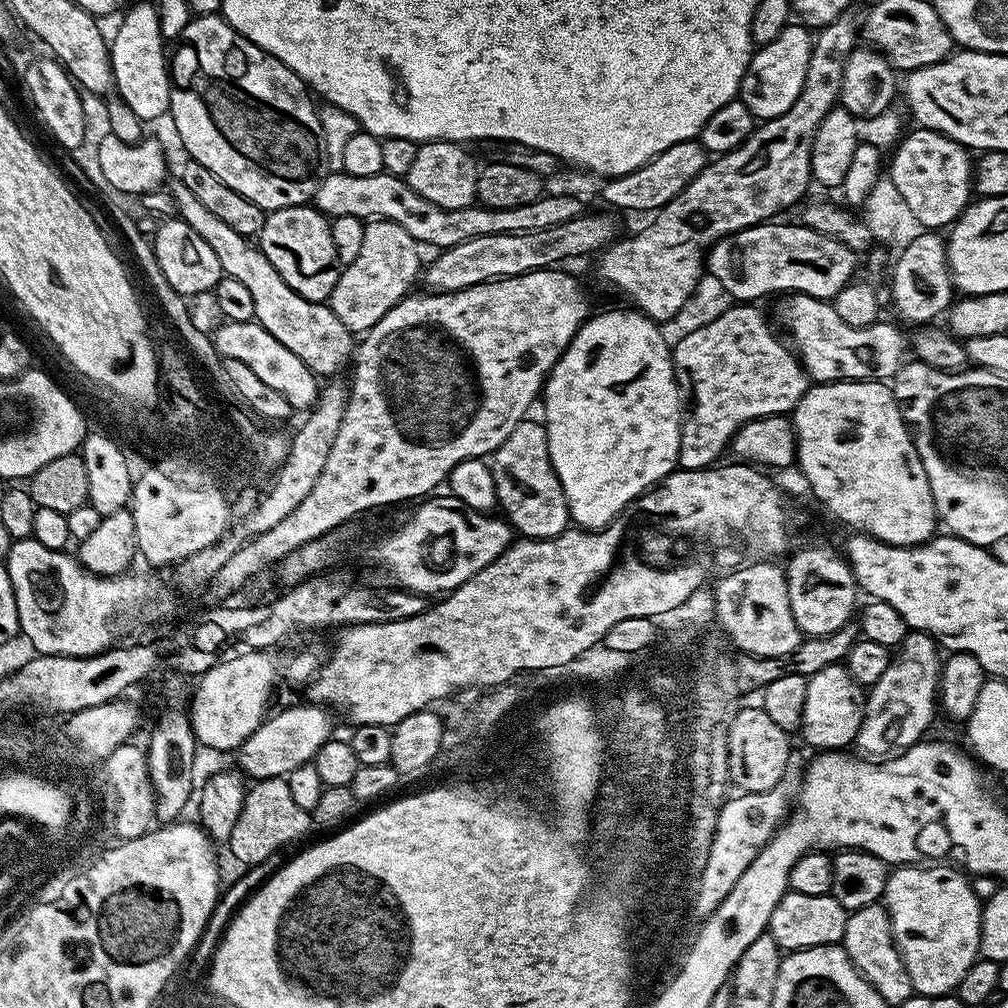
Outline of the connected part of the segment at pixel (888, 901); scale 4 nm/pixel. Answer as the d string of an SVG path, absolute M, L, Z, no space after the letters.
M936 862L933 868L924 866L896 866L889 871L882 903L892 927L892 936L910 974L913 993L922 996L947 996L955 993L958 982L962 982L966 970L980 956L980 910L981 897L976 897L972 884L959 867L947 868L944 862Z

